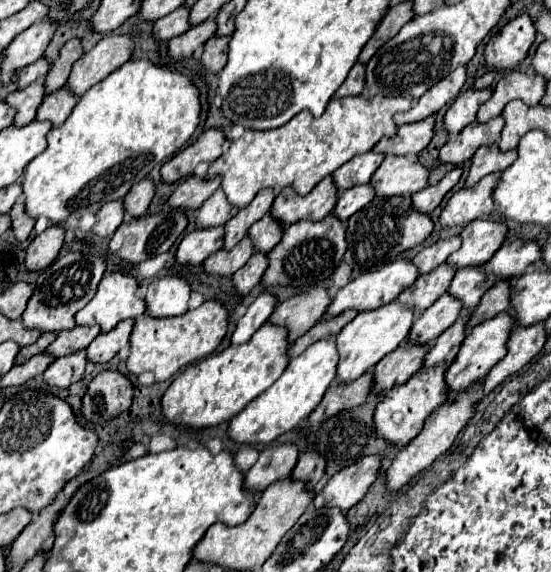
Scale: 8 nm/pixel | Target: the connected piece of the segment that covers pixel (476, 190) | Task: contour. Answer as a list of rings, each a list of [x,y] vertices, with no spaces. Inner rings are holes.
[[[488,174],[474,188],[458,190],[448,200],[446,208],[440,214],[442,228],[466,226],[468,222],[474,222],[478,218],[488,218],[488,214],[494,210],[494,202],[490,194],[496,182],[498,182],[498,174]]]

